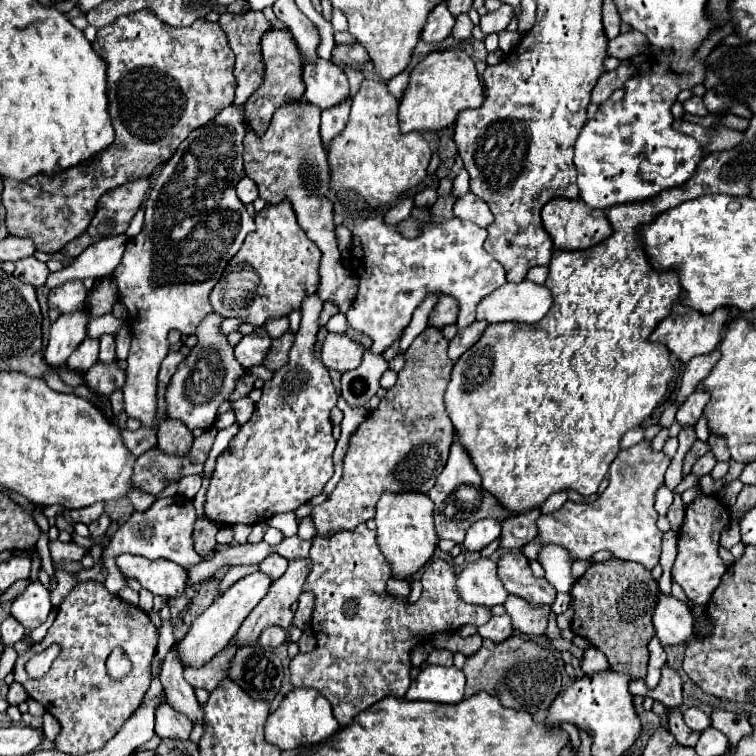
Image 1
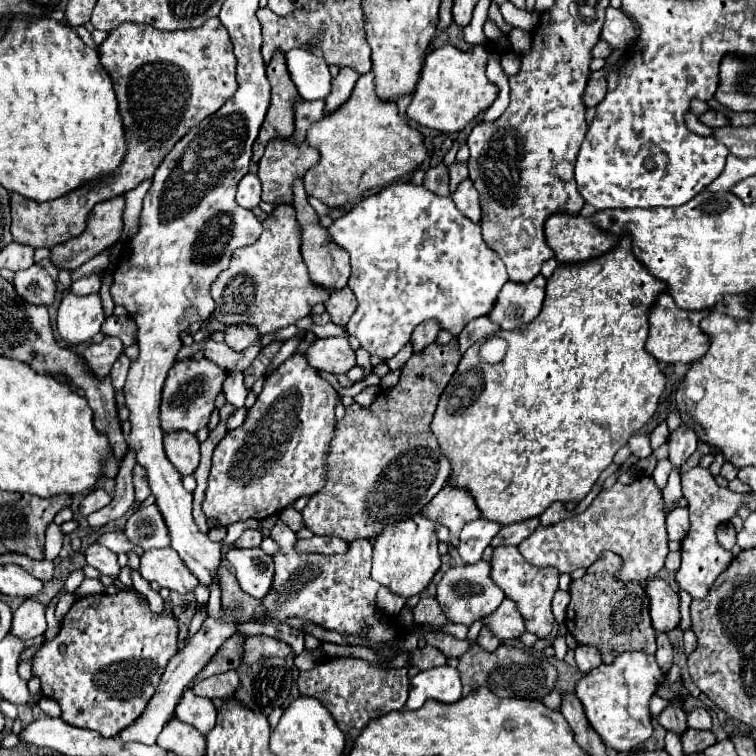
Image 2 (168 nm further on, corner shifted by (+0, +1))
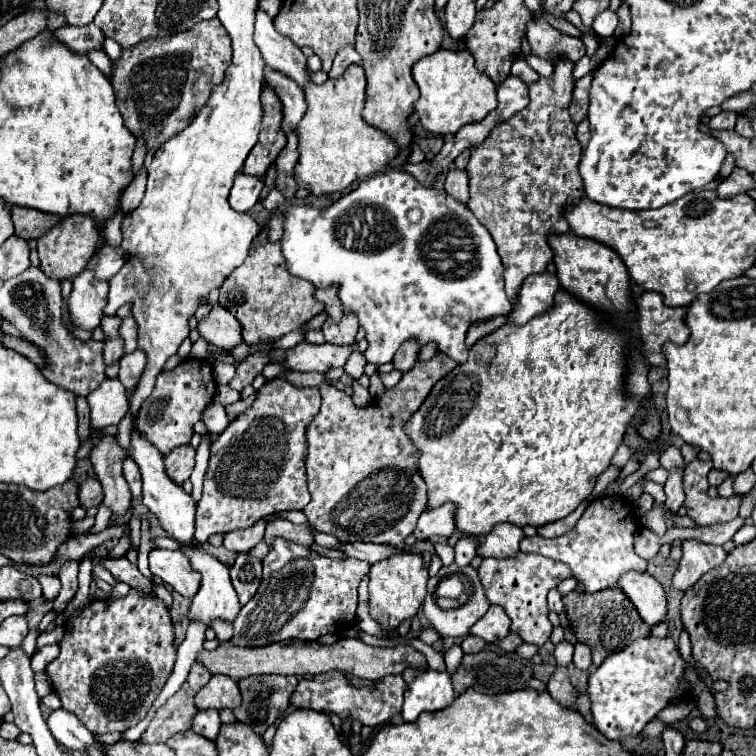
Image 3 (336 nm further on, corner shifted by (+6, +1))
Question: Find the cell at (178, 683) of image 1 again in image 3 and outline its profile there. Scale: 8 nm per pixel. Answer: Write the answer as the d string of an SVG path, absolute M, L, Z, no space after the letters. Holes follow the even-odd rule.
M197 709L197 713L193 715L193 731L197 735L203 735L207 739L215 739L217 733L219 733L219 725L221 725L221 719L219 719L219 713L217 711L201 711Z

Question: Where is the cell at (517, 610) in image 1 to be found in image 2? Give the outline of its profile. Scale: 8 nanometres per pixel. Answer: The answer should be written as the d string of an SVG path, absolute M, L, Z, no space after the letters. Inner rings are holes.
M503 599L499 609L495 613L487 615L487 619L483 619L483 625L501 641L517 639L521 633L525 633L521 613L517 611L517 607L511 599Z

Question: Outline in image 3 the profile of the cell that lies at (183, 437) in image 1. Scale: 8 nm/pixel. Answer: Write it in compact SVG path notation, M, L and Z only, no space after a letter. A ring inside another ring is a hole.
M191 445L185 447L175 447L167 457L165 457L165 471L175 483L183 483L189 479L191 471L195 467L195 449Z

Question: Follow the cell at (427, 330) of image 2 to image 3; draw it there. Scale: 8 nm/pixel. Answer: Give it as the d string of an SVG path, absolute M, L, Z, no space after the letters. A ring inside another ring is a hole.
M407 339L407 341L399 347L399 351L395 353L395 357L393 357L395 369L397 369L397 371L407 371L407 369L411 369L411 367L415 365L415 361L417 361L417 353L419 353L417 343L413 343L411 339Z

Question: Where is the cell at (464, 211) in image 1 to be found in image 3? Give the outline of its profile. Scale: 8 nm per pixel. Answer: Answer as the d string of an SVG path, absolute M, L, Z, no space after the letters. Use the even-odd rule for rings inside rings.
M451 169L445 181L445 193L451 195L453 199L457 199L459 203L467 203L469 201L469 187L467 187L467 173L461 169Z

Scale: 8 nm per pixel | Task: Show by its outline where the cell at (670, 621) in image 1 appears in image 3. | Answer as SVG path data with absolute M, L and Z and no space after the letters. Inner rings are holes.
M629 571L619 579L619 587L625 591L625 595L629 595L647 625L653 627L663 621L667 613L667 595L655 577L649 573Z

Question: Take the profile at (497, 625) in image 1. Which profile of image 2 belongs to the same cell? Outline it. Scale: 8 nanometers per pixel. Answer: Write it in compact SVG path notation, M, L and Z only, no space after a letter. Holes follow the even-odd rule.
M483 627L483 629L481 629L477 643L479 643L485 651L495 651L501 643L499 643L499 639L495 639L495 637L491 635L491 631L485 631L485 629L487 629L487 627Z

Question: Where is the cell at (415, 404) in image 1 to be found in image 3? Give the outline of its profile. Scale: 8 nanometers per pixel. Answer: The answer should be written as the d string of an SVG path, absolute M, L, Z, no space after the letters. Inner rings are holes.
M441 351L435 353L429 361L417 361L409 371L401 375L401 381L387 389L381 397L371 399L367 407L357 407L345 391L339 391L329 385L321 385L321 411L307 427L307 485L311 493L309 505L305 505L303 513L307 515L311 527L323 533L333 533L339 541L369 541L369 543L391 543L403 547L407 535L413 533L415 523L427 507L427 487L421 479L421 471L417 471L419 451L405 435L403 425L409 421L413 411L421 407L433 385L453 371L457 363L453 363Z

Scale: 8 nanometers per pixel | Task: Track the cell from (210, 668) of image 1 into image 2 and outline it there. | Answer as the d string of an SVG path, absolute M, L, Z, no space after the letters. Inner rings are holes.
M227 671L227 673L219 673L213 675L211 679L203 679L193 687L193 693L199 697L207 697L207 699L215 699L215 697L223 697L223 695L235 695L237 687L239 687L239 675L237 671Z

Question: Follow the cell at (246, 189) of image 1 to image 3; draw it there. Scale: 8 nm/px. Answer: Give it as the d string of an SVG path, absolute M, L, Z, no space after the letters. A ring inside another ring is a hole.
M239 173L239 175L235 177L233 187L231 187L229 205L231 205L235 211L245 213L245 211L249 211L249 209L259 201L261 189L263 189L263 179Z

